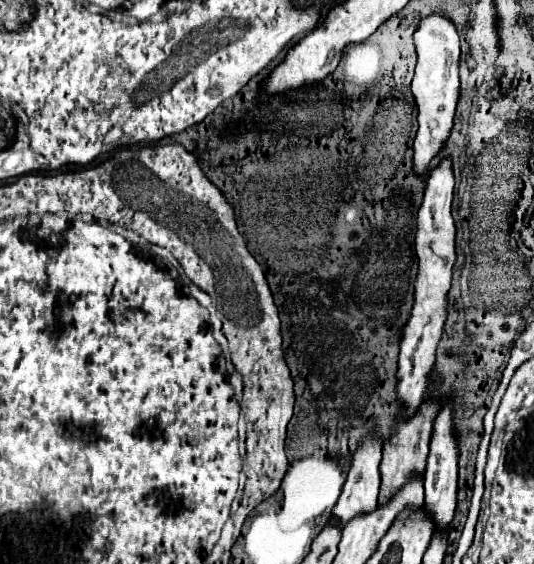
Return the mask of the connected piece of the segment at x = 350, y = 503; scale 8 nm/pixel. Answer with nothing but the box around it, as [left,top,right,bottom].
[332,433,382,527]

